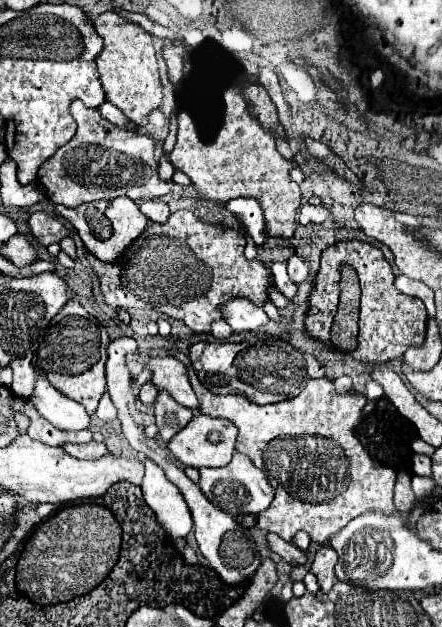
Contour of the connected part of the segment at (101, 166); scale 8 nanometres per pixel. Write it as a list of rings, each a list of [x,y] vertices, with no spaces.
[[[81,100],[71,104],[71,116],[77,122],[77,134],[39,170],[39,182],[45,186],[49,200],[67,208],[77,208],[93,200],[127,196],[135,204],[141,204],[143,200],[161,198],[171,192],[173,182],[159,178],[159,162],[153,156],[155,140],[149,134],[117,128],[105,120],[99,110],[87,108]]]

